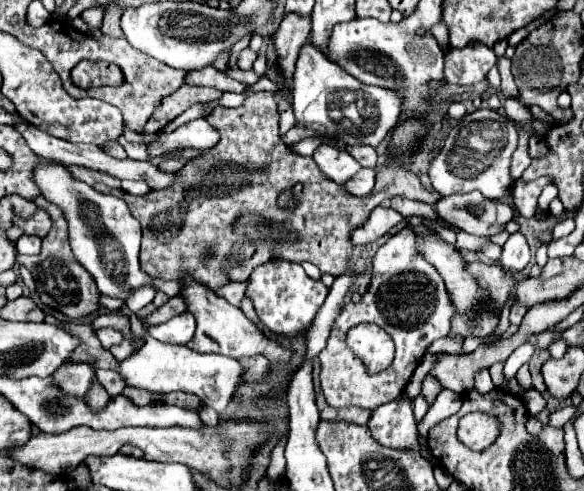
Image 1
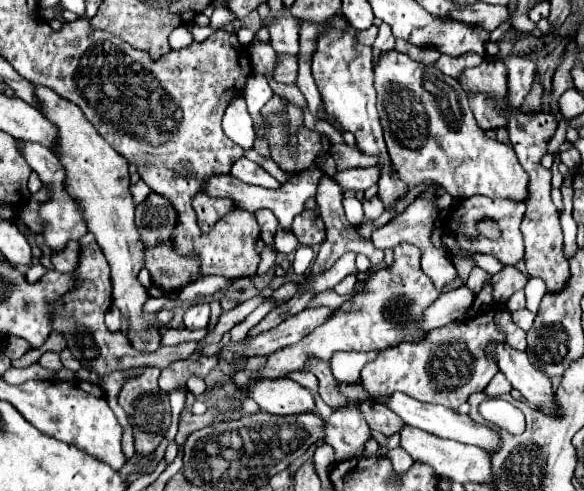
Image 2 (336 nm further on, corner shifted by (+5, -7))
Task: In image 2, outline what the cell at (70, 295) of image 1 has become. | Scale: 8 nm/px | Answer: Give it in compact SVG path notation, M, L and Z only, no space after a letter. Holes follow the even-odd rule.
M92 233L84 235L80 239L80 265L76 269L76 277L80 277L80 287L66 293L60 301L56 301L52 305L54 313L52 313L52 329L64 333L66 341L68 341L68 349L72 351L72 355L76 359L82 361L84 367L88 367L90 371L96 371L100 377L116 371L116 369L130 369L130 367L140 367L140 365L154 365L154 367L168 367L172 361L180 359L180 355L176 353L178 345L170 343L172 339L168 339L168 335L164 337L160 349L156 353L138 353L126 339L124 333L112 333L106 325L104 325L104 315L106 311L112 307L112 281L110 281L110 265L100 249L100 245L96 243L96 239L92 237Z

